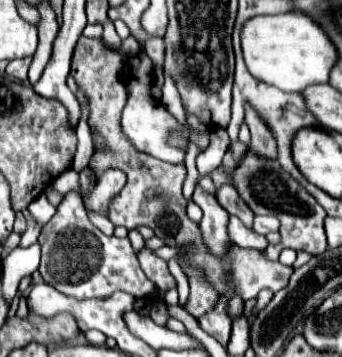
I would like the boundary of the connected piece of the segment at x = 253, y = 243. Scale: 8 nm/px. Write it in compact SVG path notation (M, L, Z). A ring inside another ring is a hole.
M229 216L229 224L227 224L227 234L231 238L231 242L235 242L237 246L243 248L257 248L257 250L265 250L267 248L267 238L259 236L257 232L247 230L235 216Z

